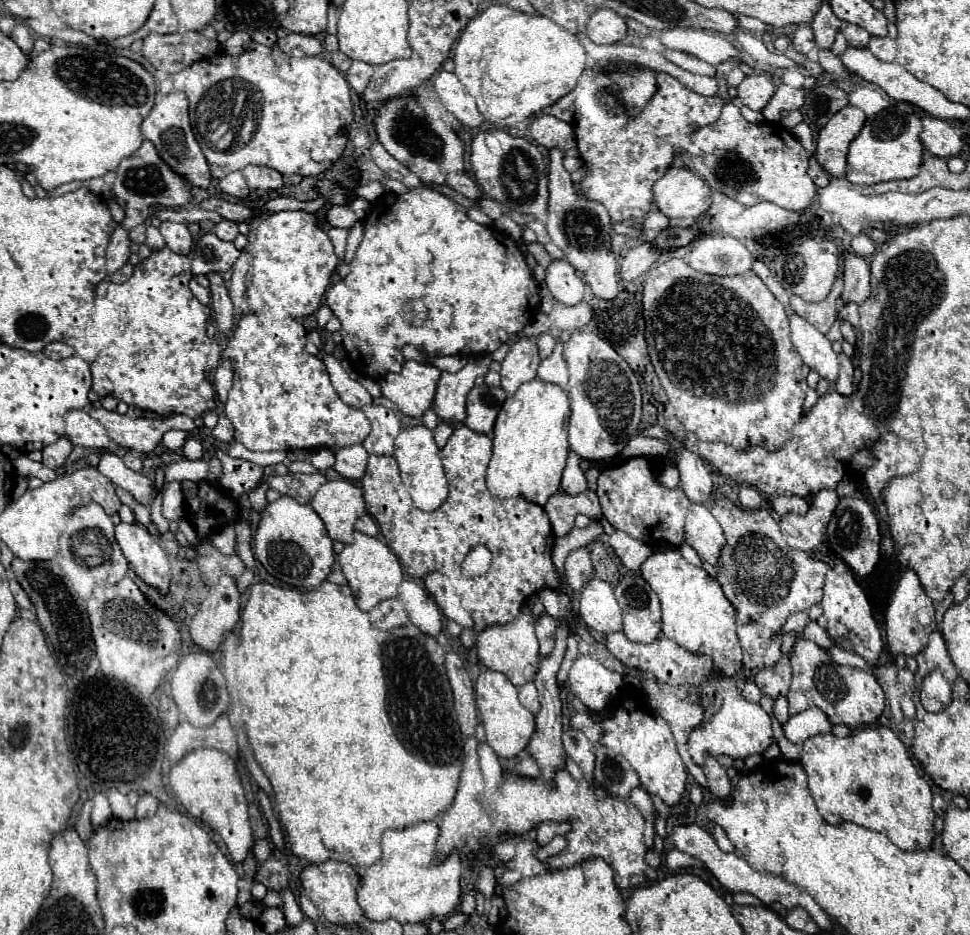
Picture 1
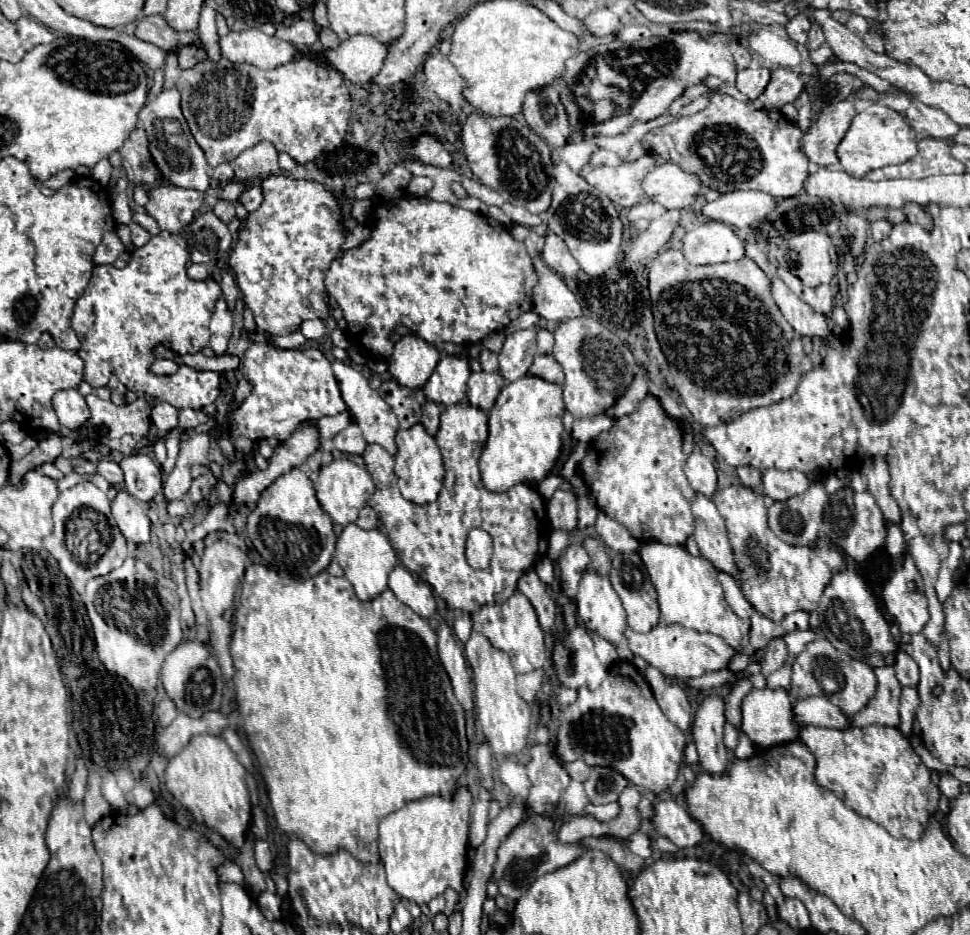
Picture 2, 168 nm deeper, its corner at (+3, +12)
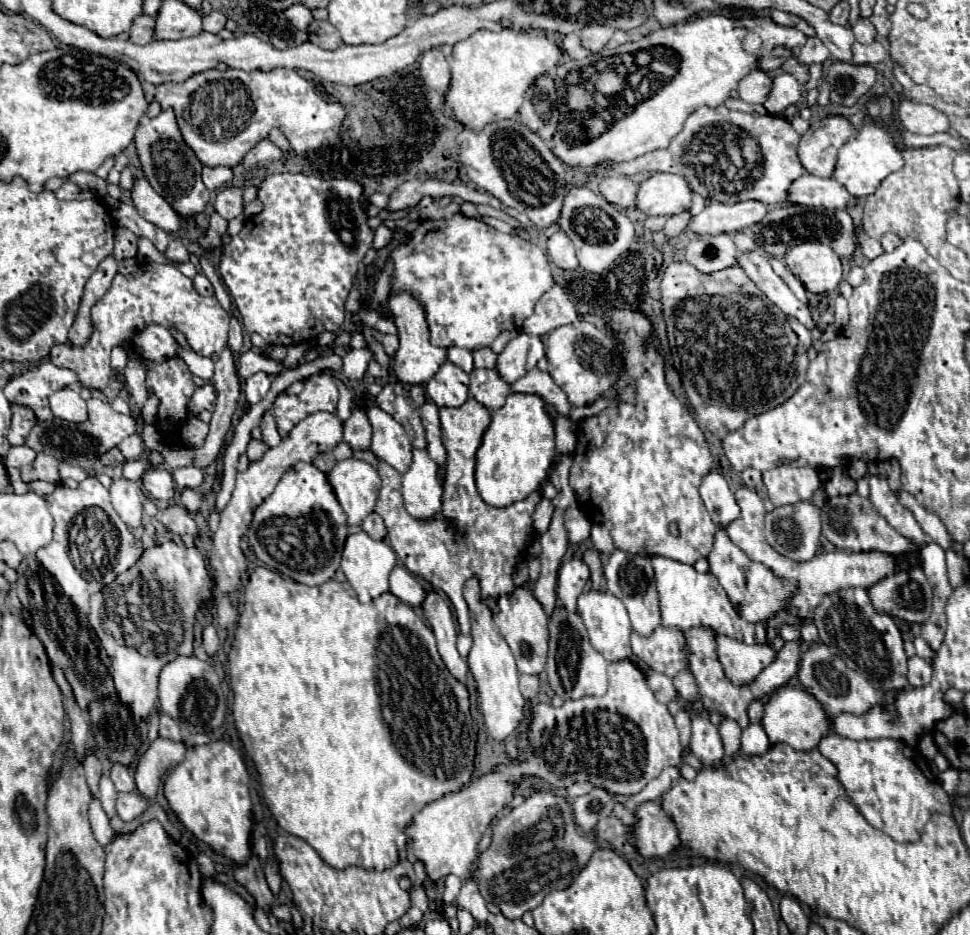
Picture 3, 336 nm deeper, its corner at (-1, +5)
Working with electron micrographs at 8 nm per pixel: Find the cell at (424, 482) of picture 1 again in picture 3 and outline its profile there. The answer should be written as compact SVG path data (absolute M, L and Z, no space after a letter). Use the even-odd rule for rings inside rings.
M415 449L413 451L413 463L409 467L409 471L403 475L403 499L405 499L405 511L409 511L409 515L413 519L431 519L433 515L439 513L441 509L441 495L443 495L443 485L437 479L437 463L427 455L425 449Z

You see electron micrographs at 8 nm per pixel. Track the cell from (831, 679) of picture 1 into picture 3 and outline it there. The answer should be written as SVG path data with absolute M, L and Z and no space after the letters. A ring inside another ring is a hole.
M815 643L803 653L801 663L799 663L797 679L801 681L801 685L811 695L815 695L815 699L833 717L835 717L835 713L861 715L861 713L867 713L877 703L877 691L873 689L873 685L861 673L857 673L853 669L847 669L845 663L837 655L833 655L827 649L827 645L823 645L823 643Z

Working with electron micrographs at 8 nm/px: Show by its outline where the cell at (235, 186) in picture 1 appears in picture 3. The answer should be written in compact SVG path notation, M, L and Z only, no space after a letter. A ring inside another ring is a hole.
M203 167L203 183L209 191L227 185L233 179L229 167Z

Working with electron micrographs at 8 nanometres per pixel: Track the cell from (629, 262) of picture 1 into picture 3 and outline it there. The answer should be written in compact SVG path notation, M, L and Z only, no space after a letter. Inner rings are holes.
M683 211L683 213L677 213L677 215L671 215L665 223L665 235L667 237L677 237L687 225L689 225L689 219L691 219L691 213L689 211Z

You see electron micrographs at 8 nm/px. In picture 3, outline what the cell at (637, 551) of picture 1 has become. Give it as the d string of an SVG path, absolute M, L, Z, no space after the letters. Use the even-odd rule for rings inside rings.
M593 525L593 527L591 527L591 541L593 541L595 549L597 549L599 553L603 553L603 555L611 555L613 549L615 549L613 539L611 539L607 527L603 527L603 525Z

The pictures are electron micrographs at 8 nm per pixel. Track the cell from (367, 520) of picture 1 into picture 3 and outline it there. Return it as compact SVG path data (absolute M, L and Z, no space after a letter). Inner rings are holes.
M371 513L371 515L363 521L361 529L363 529L369 537L373 537L373 539L385 539L385 535L387 535L385 523L383 523L383 519L381 519L377 513Z

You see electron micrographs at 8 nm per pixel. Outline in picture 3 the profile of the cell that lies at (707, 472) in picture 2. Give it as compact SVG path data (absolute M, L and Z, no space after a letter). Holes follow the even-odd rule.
M717 471L703 477L699 493L705 501L705 507L711 515L711 519L719 527L727 527L731 521L735 521L739 517L739 505L729 489L729 483Z

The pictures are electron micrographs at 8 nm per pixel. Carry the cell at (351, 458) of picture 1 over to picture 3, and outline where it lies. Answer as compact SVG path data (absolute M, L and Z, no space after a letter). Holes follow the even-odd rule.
M353 399L353 407L351 407L351 417L345 421L343 439L355 451L369 449L369 443L371 443L371 423L367 421L367 413L363 413L363 409L355 409L355 399Z

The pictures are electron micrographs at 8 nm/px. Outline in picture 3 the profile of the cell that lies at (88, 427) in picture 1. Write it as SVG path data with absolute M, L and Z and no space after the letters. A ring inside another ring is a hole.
M73 387L67 389L59 389L49 397L49 405L55 417L63 419L63 421L85 421L87 419L87 407L85 401L81 399L79 391Z

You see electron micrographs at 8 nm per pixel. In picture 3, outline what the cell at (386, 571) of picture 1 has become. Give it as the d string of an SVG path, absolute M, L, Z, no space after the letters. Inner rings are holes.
M365 531L353 533L345 541L341 571L345 573L347 581L355 589L361 603L369 603L371 599L375 599L381 593L389 591L389 573L395 567L395 563L397 563L397 557L395 557L395 551L391 549L391 545L387 545L387 541L371 539Z

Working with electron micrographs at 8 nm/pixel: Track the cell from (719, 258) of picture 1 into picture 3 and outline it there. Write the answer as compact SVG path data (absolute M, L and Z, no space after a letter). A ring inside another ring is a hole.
M729 235L697 237L685 249L685 259L703 273L721 271L737 263L737 247Z

